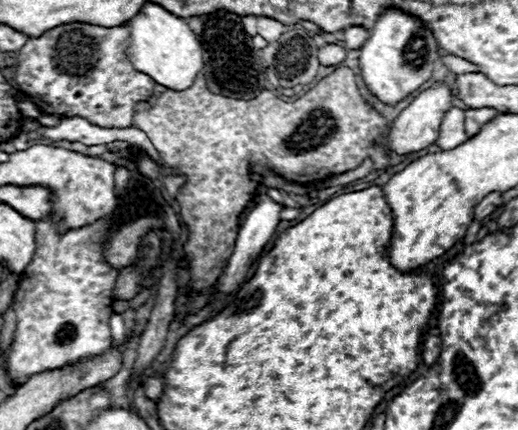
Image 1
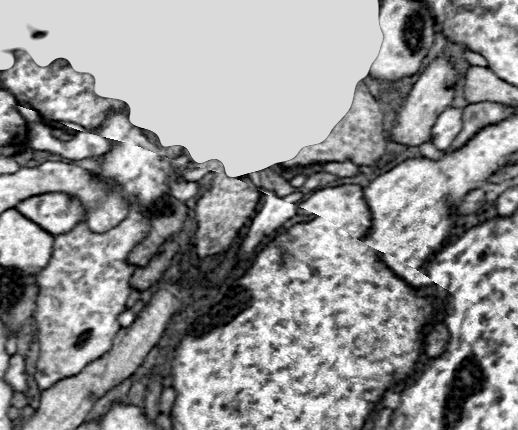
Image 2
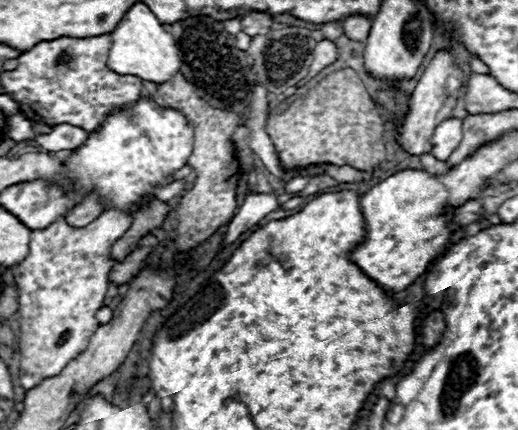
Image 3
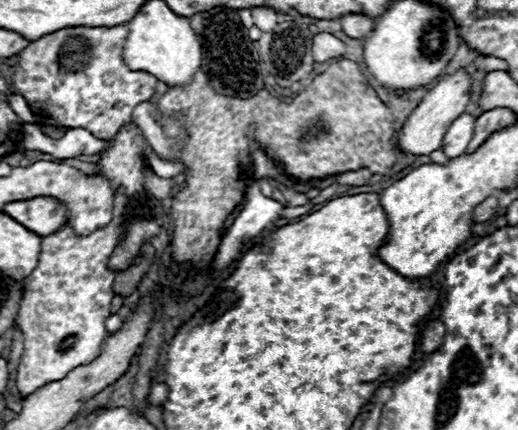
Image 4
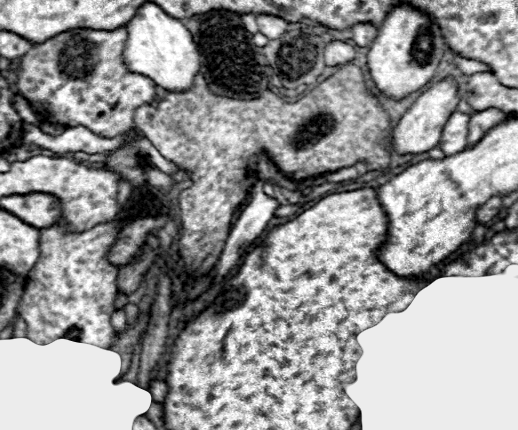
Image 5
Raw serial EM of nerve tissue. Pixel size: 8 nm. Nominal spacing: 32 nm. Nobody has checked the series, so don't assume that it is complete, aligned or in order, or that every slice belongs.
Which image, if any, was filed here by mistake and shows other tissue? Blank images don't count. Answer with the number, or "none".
none

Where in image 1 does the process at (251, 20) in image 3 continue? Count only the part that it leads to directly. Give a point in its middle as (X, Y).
(272, 32)

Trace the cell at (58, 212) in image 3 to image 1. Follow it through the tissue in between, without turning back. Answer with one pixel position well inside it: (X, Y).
(34, 203)

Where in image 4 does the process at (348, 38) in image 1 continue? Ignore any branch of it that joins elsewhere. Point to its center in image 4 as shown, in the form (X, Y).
(357, 26)

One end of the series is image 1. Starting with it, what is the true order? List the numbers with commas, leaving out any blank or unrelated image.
1, 5, 4, 2, 3

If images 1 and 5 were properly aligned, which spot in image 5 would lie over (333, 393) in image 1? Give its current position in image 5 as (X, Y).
(321, 393)

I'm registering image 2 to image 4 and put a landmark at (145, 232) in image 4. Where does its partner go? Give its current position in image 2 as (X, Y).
(164, 231)

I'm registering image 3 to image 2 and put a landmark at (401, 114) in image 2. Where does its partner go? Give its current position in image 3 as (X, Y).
(400, 121)

